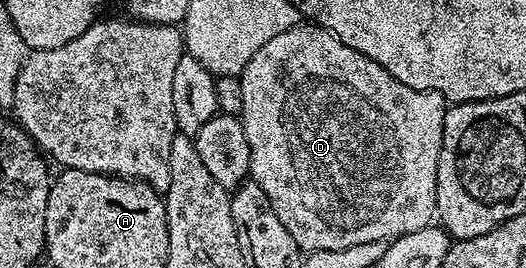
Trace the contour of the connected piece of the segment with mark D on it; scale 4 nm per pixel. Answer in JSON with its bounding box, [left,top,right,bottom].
[238,24,446,251]

